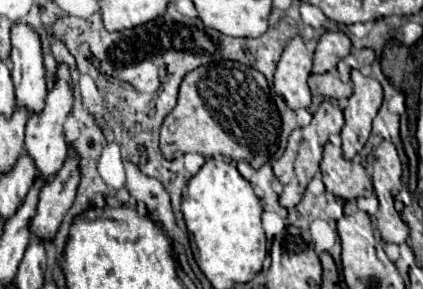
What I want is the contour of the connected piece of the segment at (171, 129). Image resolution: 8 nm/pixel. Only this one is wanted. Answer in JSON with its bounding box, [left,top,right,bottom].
[160,60,280,168]

